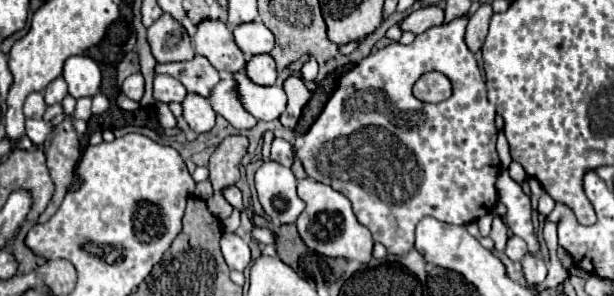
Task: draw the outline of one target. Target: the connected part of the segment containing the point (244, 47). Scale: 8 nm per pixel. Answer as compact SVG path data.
M260 20L236 26L234 38L236 38L238 48L244 52L246 60L258 54L268 54L274 48L274 36Z

